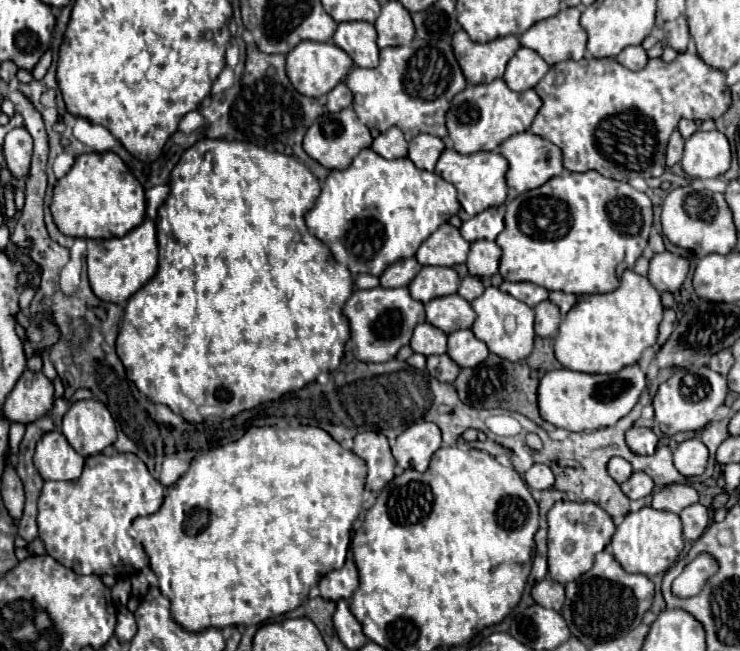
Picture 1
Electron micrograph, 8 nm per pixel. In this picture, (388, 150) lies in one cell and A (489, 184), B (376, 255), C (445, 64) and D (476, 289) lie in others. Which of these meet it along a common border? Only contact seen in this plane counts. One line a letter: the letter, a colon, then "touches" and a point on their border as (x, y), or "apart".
A: apart
B: touches (386, 157)
C: touches (399, 129)
D: apart

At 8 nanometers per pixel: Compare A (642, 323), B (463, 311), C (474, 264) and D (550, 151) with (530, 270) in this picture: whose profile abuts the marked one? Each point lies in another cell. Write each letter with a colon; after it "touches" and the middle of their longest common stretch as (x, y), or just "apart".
A: touches (608, 291)
B: apart
C: touches (501, 254)
D: touches (539, 185)

